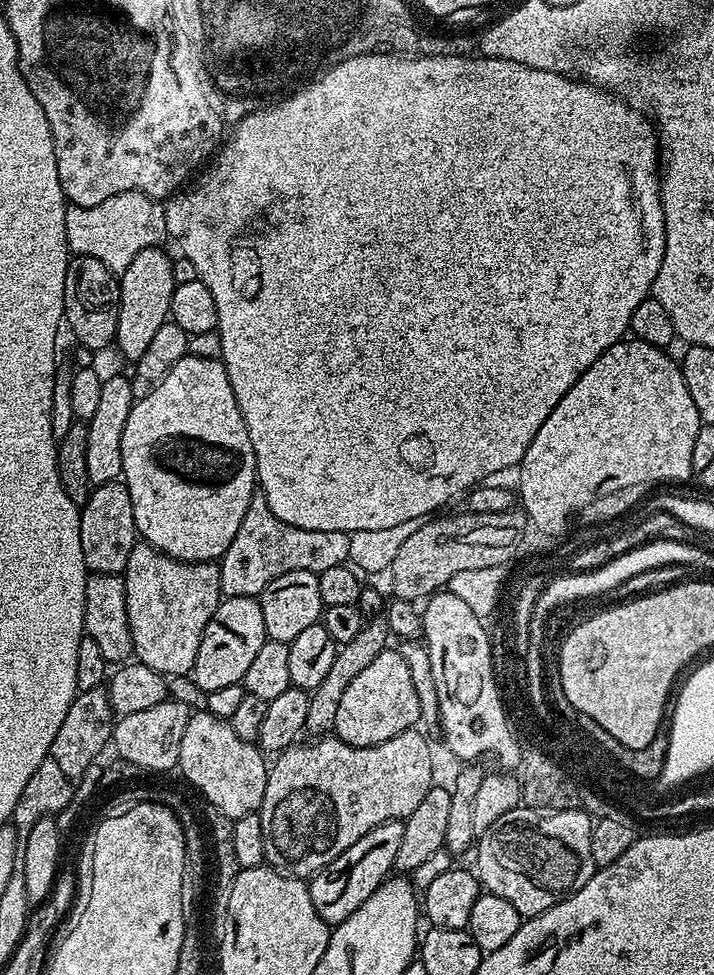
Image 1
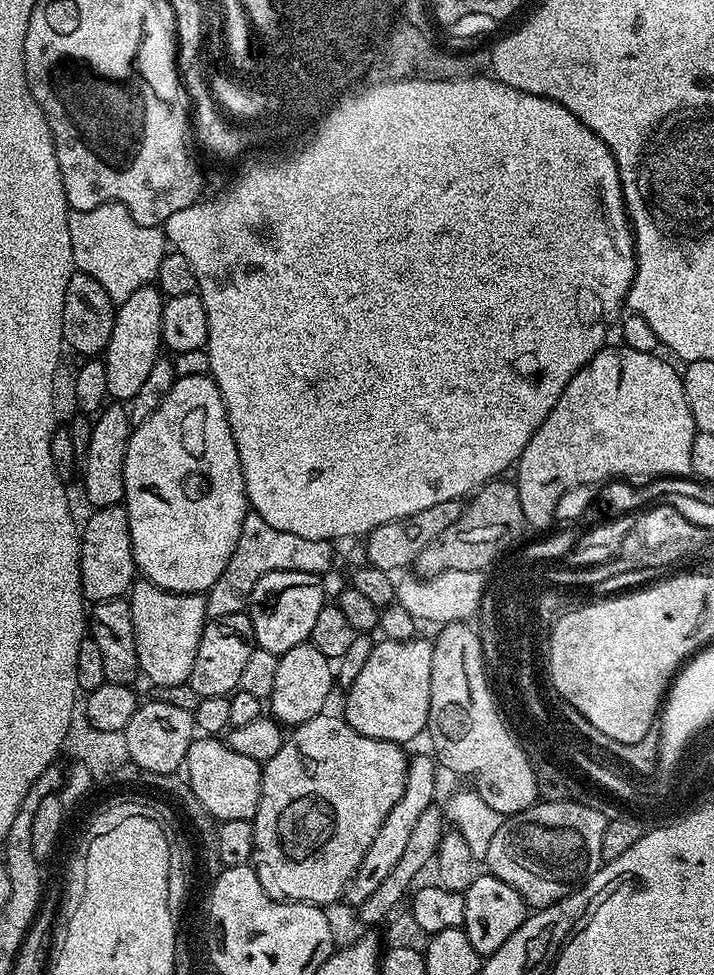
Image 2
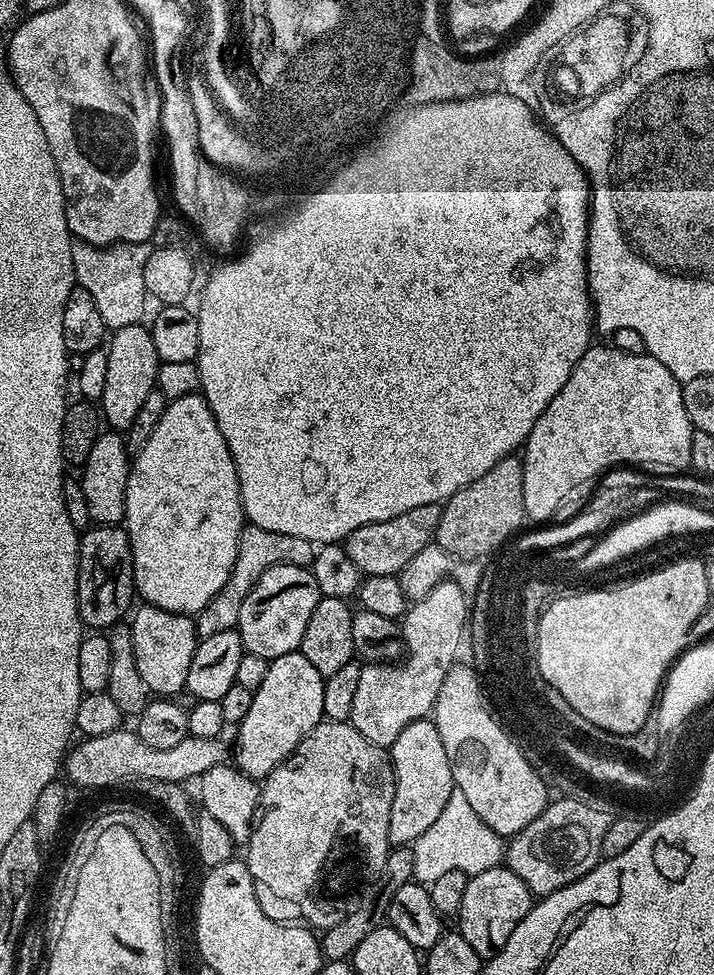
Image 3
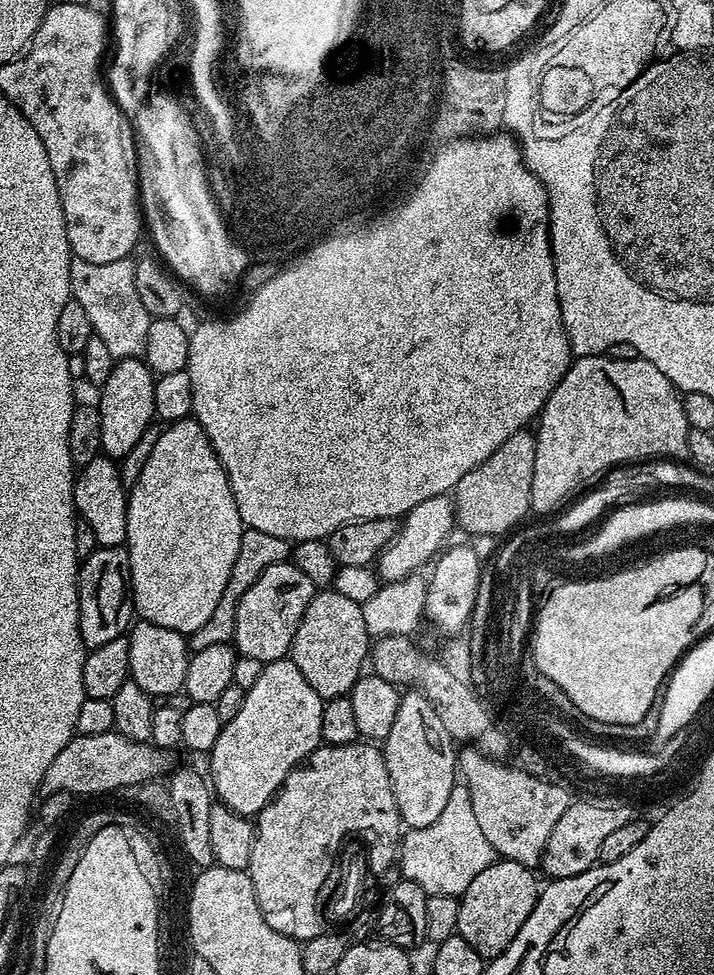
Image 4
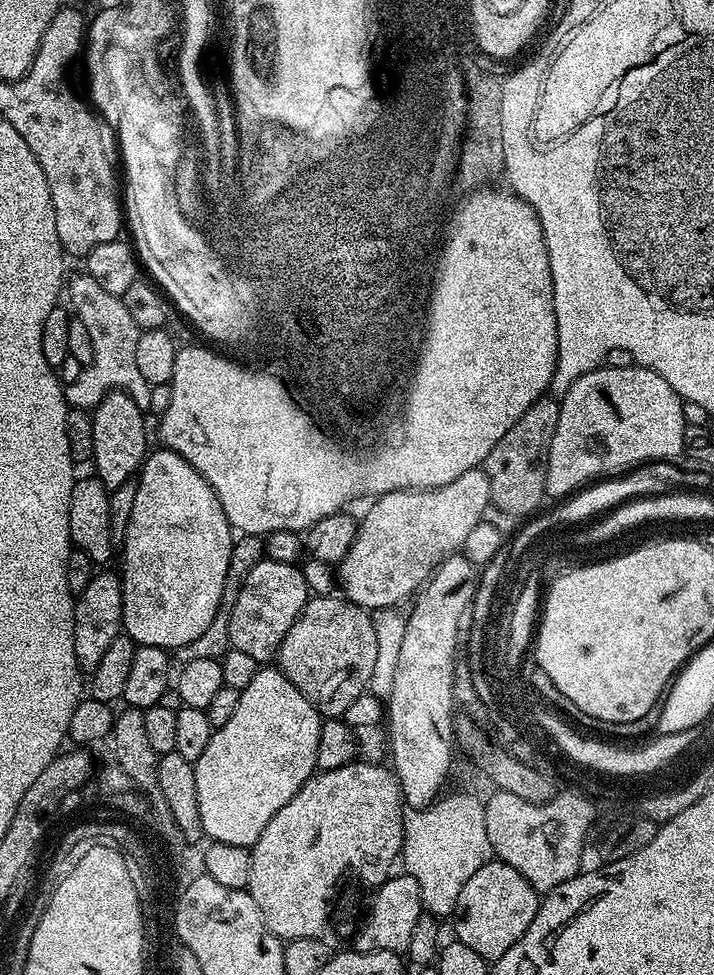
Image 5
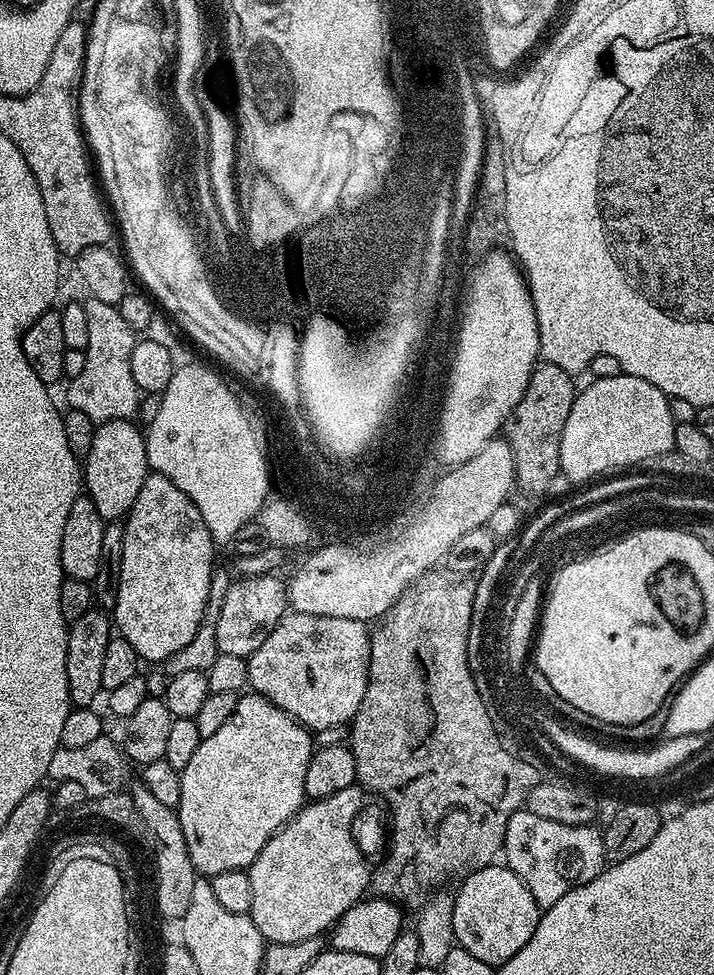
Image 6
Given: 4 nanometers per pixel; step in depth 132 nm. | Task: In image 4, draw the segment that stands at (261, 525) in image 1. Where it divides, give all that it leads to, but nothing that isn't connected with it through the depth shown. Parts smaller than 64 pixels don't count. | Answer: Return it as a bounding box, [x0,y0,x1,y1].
[187,527,290,652]

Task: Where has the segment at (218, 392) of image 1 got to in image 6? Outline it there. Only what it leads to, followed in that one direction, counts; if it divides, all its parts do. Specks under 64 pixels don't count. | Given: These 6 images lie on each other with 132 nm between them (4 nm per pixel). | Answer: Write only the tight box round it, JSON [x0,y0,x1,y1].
[114,472,218,662]

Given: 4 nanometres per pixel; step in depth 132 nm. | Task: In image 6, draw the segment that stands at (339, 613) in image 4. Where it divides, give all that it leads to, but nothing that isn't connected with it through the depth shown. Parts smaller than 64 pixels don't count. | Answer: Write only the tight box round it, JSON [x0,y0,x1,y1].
[247,611,371,733]

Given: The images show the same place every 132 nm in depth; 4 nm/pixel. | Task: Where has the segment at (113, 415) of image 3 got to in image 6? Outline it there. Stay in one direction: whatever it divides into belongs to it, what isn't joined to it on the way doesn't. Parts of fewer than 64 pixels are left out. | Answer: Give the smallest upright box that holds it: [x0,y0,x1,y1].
[82,420,150,522]

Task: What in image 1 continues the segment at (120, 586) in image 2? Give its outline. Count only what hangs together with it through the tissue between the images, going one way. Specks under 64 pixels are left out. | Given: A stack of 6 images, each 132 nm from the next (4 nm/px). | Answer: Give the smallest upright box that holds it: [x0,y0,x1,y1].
[80,482,138,574]

